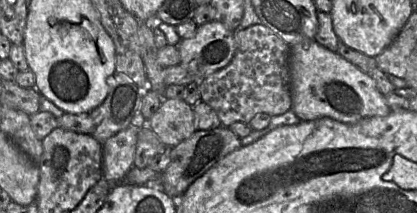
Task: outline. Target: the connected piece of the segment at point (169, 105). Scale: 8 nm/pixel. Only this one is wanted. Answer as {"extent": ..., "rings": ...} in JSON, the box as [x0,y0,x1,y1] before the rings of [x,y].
{"extent":[147,98,197,148],"rings":[[[166,98],[148,120],[147,127],[170,148],[187,140],[197,131],[192,106],[183,100]]]}

